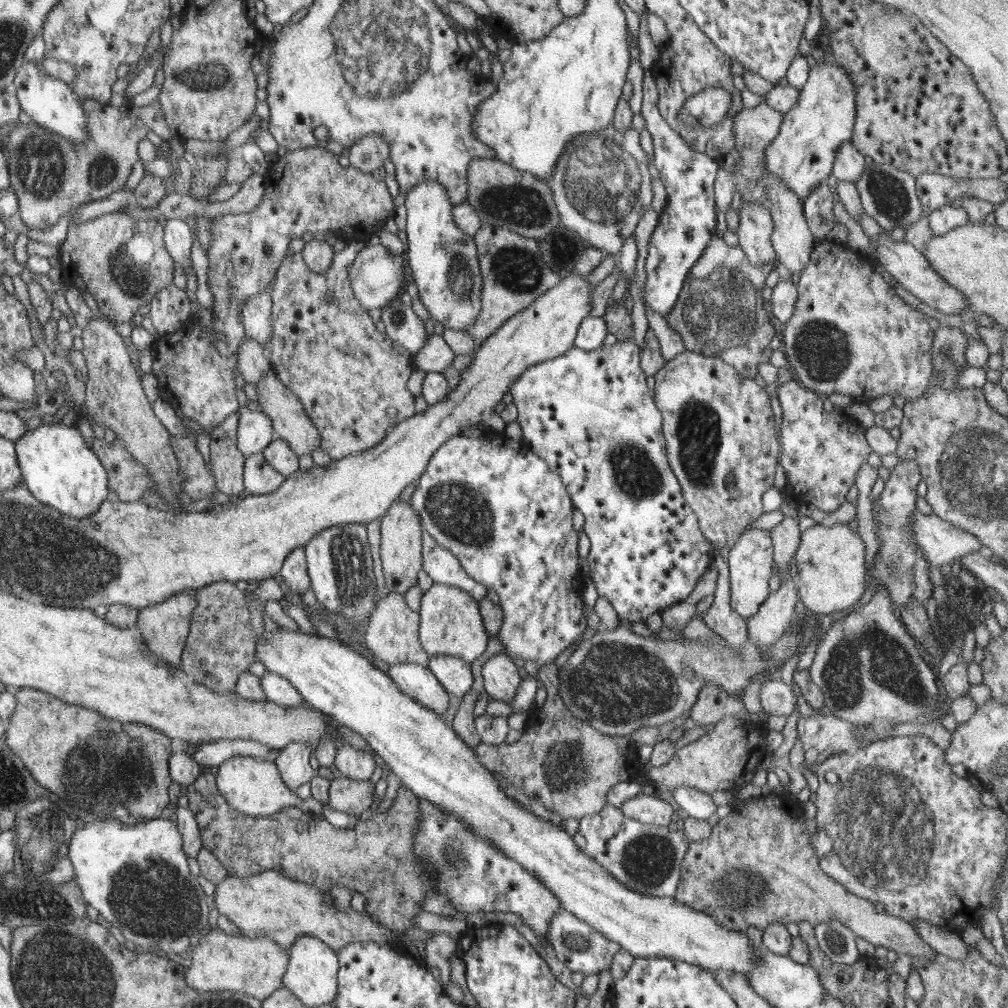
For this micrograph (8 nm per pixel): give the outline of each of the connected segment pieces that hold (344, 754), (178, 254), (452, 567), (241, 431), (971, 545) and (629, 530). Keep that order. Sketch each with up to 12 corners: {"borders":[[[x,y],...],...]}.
{"borders":[[[342,743],[333,770],[366,782],[374,774],[372,754]],[[180,219],[165,220],[166,250],[187,272],[192,232]],[[424,534],[425,571],[434,583],[476,600],[487,585],[468,576],[456,556]],[[239,410],[237,447],[245,457],[276,438],[264,412]],[[913,512],[916,550],[948,565],[982,543],[934,512]],[[635,340],[510,387],[620,618],[686,600],[710,542]]]}

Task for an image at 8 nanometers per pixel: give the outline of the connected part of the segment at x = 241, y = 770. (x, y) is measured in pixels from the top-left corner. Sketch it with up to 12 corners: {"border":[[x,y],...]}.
{"border":[[236,756],[220,764],[216,788],[250,818],[300,808],[323,816],[301,799],[277,765]]}

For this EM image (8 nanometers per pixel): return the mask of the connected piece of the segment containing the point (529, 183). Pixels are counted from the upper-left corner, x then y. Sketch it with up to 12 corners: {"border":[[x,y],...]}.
{"border":[[499,161],[469,165],[482,224],[534,239],[562,228],[553,188]]}

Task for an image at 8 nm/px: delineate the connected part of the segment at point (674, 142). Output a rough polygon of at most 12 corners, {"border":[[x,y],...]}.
{"border":[[646,72],[641,115],[667,193],[648,245],[644,302],[673,312],[716,237],[722,163],[661,115]]}

